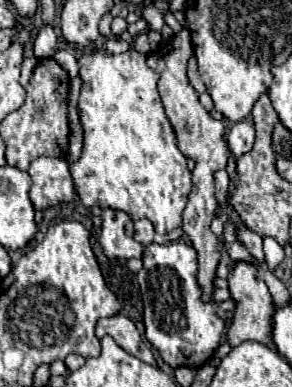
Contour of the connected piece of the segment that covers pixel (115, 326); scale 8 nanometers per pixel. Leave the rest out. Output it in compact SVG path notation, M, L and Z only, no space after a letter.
M116 313L112 317L106 317L106 319L100 319L96 323L96 335L98 339L102 339L106 335L114 337L114 341L124 349L128 351L130 355L150 363L150 365L156 365L154 361L154 355L152 355L152 349L148 347L146 341L142 341L136 325L122 313Z

